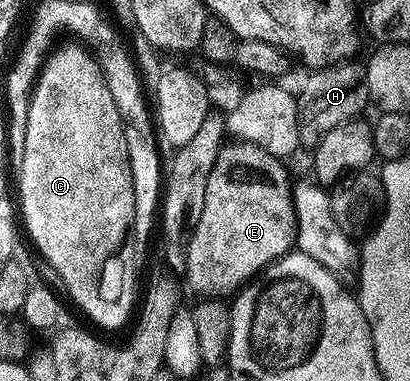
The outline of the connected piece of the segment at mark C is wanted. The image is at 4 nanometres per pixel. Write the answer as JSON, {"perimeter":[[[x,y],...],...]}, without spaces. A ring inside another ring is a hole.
{"perimeter":[[[69,40],[64,50],[53,49],[47,55],[46,64],[41,65],[38,73],[38,81],[33,85],[31,93],[31,106],[28,109],[28,119],[25,124],[25,138],[22,157],[24,157],[24,210],[22,206],[22,226],[32,233],[32,242],[40,249],[40,254],[48,258],[52,266],[56,266],[56,274],[62,280],[65,291],[71,286],[76,286],[76,297],[71,300],[84,302],[85,315],[93,318],[100,326],[108,330],[116,330],[120,322],[128,318],[127,305],[121,304],[122,299],[116,295],[116,286],[100,286],[100,262],[108,262],[108,254],[116,254],[116,238],[124,238],[129,233],[134,220],[134,180],[130,176],[130,164],[126,152],[126,136],[124,135],[124,117],[118,112],[118,104],[110,96],[110,88],[104,83],[104,73],[96,63],[96,55],[87,45],[76,40]]]}

